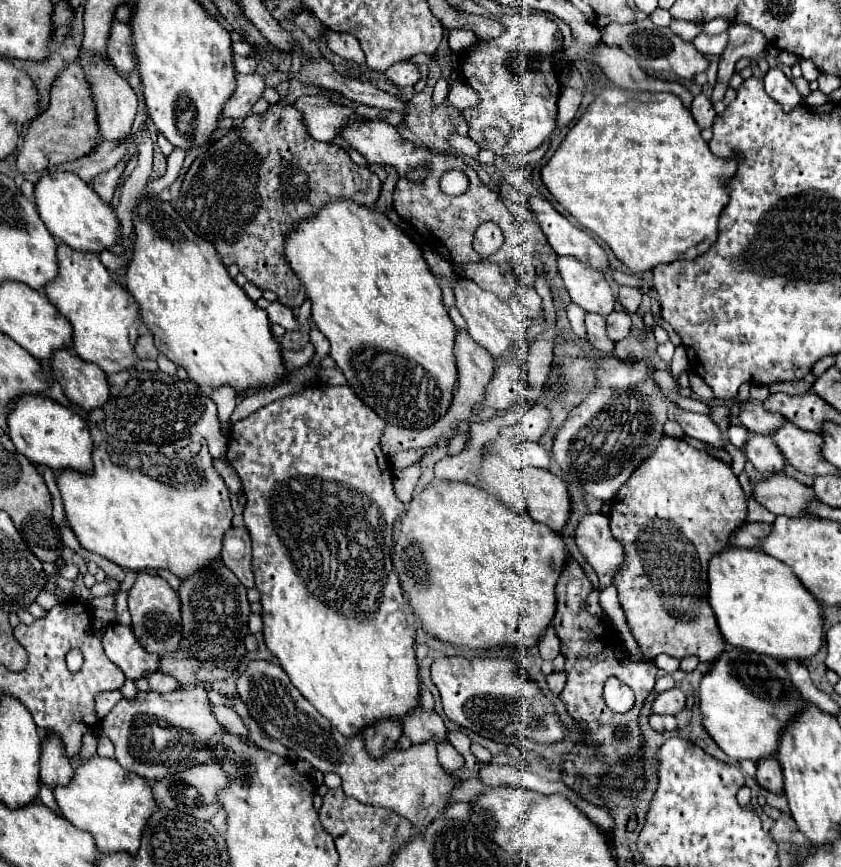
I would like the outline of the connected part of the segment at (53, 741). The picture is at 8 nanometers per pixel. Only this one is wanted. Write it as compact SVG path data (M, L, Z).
M46 732L42 740L42 752L40 752L40 780L54 788L54 786L64 786L72 780L74 768L66 756L64 744L56 734Z

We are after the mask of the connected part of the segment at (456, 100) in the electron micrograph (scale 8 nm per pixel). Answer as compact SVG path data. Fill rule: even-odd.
M452 80L452 86L448 90L448 96L446 96L448 104L458 108L458 110L464 110L464 108L472 108L478 104L478 96L474 94L474 90L470 86L466 86L462 80Z

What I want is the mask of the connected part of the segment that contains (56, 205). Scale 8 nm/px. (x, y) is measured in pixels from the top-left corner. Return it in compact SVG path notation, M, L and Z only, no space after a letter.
M44 170L34 184L34 204L50 234L80 252L102 252L118 240L118 220L112 208L98 198L90 184L78 178L74 172L50 172Z

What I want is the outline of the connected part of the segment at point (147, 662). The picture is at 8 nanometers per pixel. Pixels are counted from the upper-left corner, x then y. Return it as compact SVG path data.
M110 624L102 638L106 656L122 668L126 678L136 680L142 678L148 672L158 670L160 656L148 654L142 646L138 646L138 640L134 638L134 632L130 626L122 624Z

